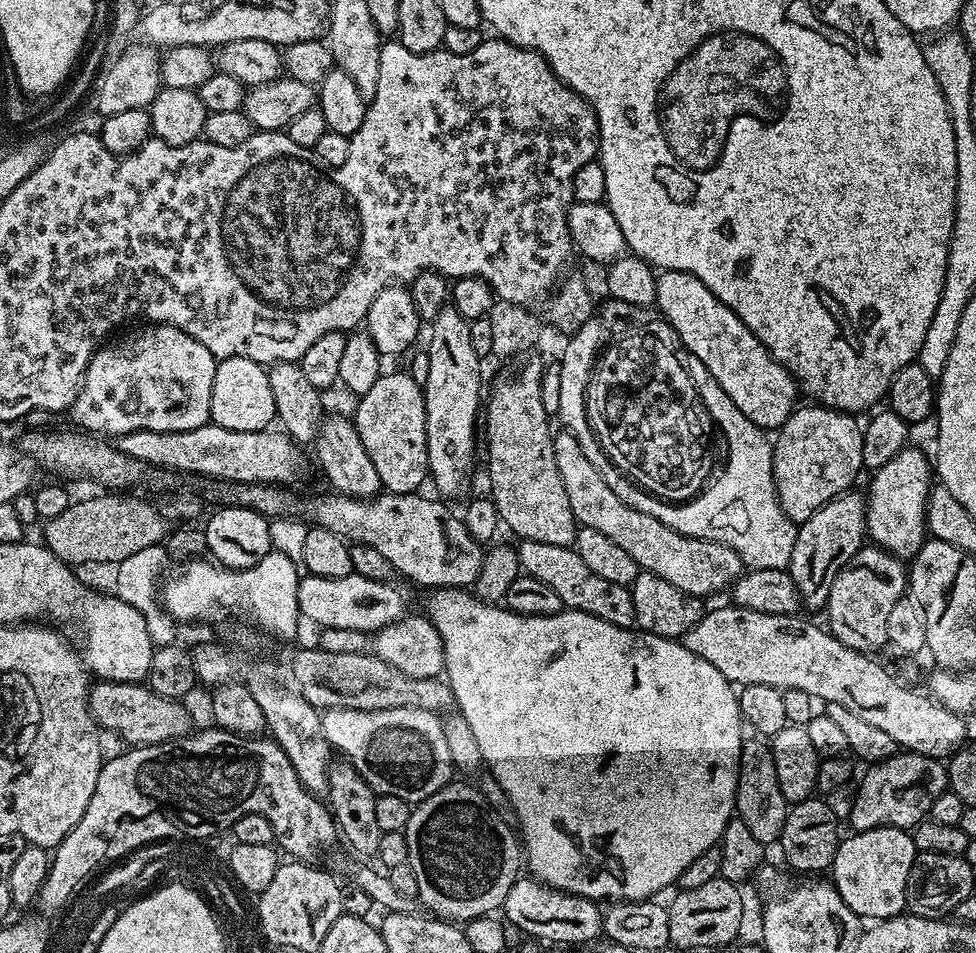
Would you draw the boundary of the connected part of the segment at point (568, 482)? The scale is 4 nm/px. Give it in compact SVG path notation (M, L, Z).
M560 430L553 435L552 449L554 462L558 462L558 474L562 474L562 486L566 486L566 498L570 498L570 510L574 510L577 525L598 530L598 534L606 534L610 542L622 546L634 562L645 572L658 574L658 578L666 578L670 586L678 586L678 590L686 590L686 594L694 594L701 598L709 598L715 592L728 588L741 579L745 564L730 546L713 540L699 540L693 536L683 536L668 528L658 518L650 514L642 514L642 510L628 508L606 482L602 482L602 474L590 466L590 458L582 454L582 446L567 430Z

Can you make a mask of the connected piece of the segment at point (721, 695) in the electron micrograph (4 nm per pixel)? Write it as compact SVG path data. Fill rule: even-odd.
M433 588L427 593L427 596L428 609L426 609L426 615L438 630L438 634L442 638L442 646L444 647L443 675L446 677L450 690L456 699L456 708L462 714L462 718L466 718L466 723L470 726L470 731L474 734L475 741L478 742L478 750L482 750L483 763L486 765L486 768L488 764L490 776L500 783L502 790L505 791L509 798L514 820L518 825L518 836L522 841L522 852L526 857L526 868L533 872L529 873L535 879L541 880L543 884L547 884L550 888L557 888L563 892L585 896L597 902L647 900L660 894L656 892L662 891L663 888L668 888L671 884L675 885L680 879L682 870L686 870L686 866L690 866L690 862L694 862L694 858L698 858L698 854L717 847L720 835L724 833L724 827L734 816L736 783L740 773L740 747L744 745L746 732L742 727L740 697L737 689L732 681L726 679L722 674L718 674L718 670L714 670L714 666L710 666L710 662L706 662L706 658L698 658L698 654L690 654L690 650L686 650L686 646L680 640L667 640L661 636L649 636L647 632L639 631L635 627L623 628L622 626L614 626L610 622L602 622L602 618L594 618L594 614L565 610L563 612L555 612L549 616L523 616L517 612L510 611L506 606L488 604L471 591L462 588Z

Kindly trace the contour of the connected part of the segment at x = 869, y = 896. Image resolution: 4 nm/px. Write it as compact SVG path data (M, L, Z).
M871 828L865 832L853 831L840 841L830 869L830 880L836 893L861 918L879 922L905 911L906 878L917 850L911 831L903 828Z

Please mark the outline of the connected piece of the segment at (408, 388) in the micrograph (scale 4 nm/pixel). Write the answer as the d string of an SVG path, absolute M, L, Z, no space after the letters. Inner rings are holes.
M385 371L357 404L354 423L358 438L362 438L362 446L378 470L381 485L388 492L415 493L429 475L423 387L407 371Z

